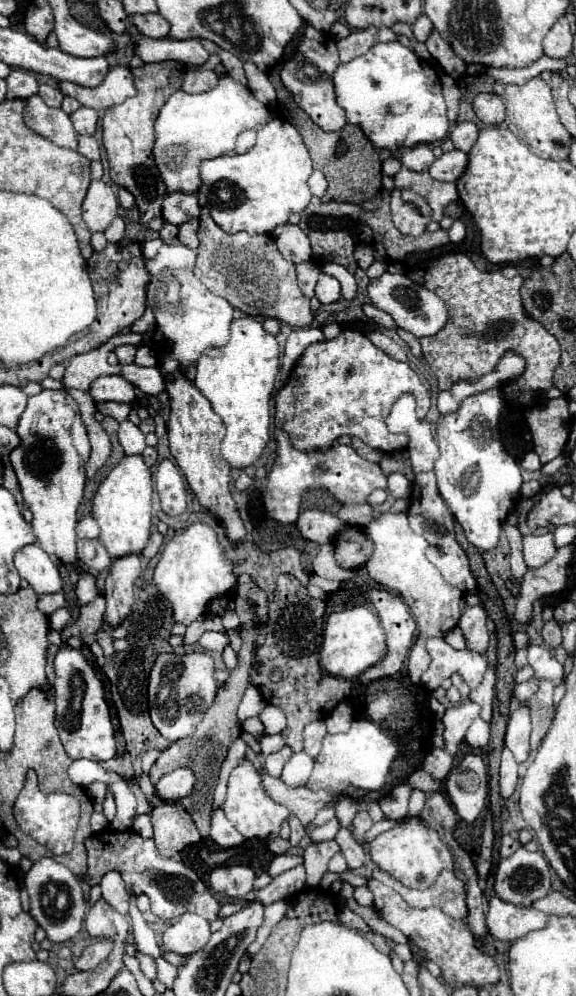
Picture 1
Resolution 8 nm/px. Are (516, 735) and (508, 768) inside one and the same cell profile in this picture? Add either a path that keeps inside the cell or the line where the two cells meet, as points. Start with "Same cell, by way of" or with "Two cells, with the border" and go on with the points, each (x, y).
Two cells, with the border (505, 747), (511, 750), (513, 756), (515, 757), (515, 760), (518, 763)

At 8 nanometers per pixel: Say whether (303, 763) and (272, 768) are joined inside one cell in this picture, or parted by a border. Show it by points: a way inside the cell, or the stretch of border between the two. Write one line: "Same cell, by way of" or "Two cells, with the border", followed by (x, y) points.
Two cells, with the border (280, 778), (282, 767), (285, 765), (286, 759), (290, 758), (292, 751)

